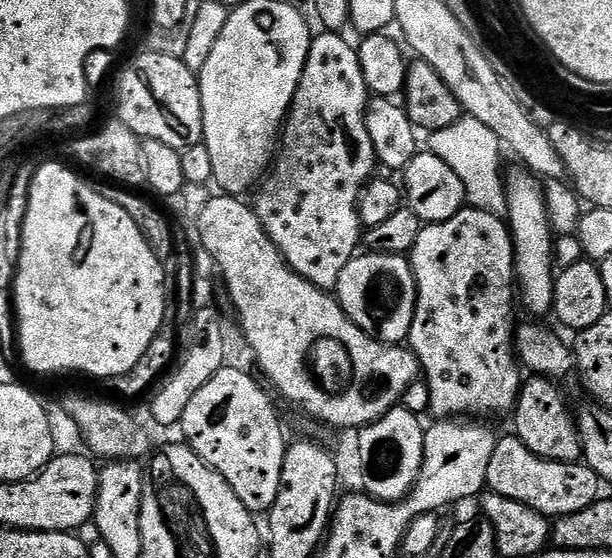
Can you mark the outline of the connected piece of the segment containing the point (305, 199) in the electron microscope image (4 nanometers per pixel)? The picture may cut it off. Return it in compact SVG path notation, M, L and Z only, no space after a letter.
M323 31L312 40L309 47L309 55L305 63L305 71L299 80L299 86L295 92L295 98L291 104L291 111L287 114L285 128L281 133L281 152L274 158L273 168L266 174L265 180L258 186L259 194L253 200L253 208L257 219L263 225L267 237L279 249L279 253L287 260L287 265L294 273L304 277L306 281L312 281L319 289L328 291L334 290L335 284L341 279L341 271L350 263L351 258L356 256L361 245L361 238L364 236L365 227L359 218L359 194L363 191L363 186L372 180L375 167L378 166L378 159L372 139L369 136L366 125L366 109L371 98L365 83L364 75L361 73L359 52L350 43L343 39L343 35L335 31Z

